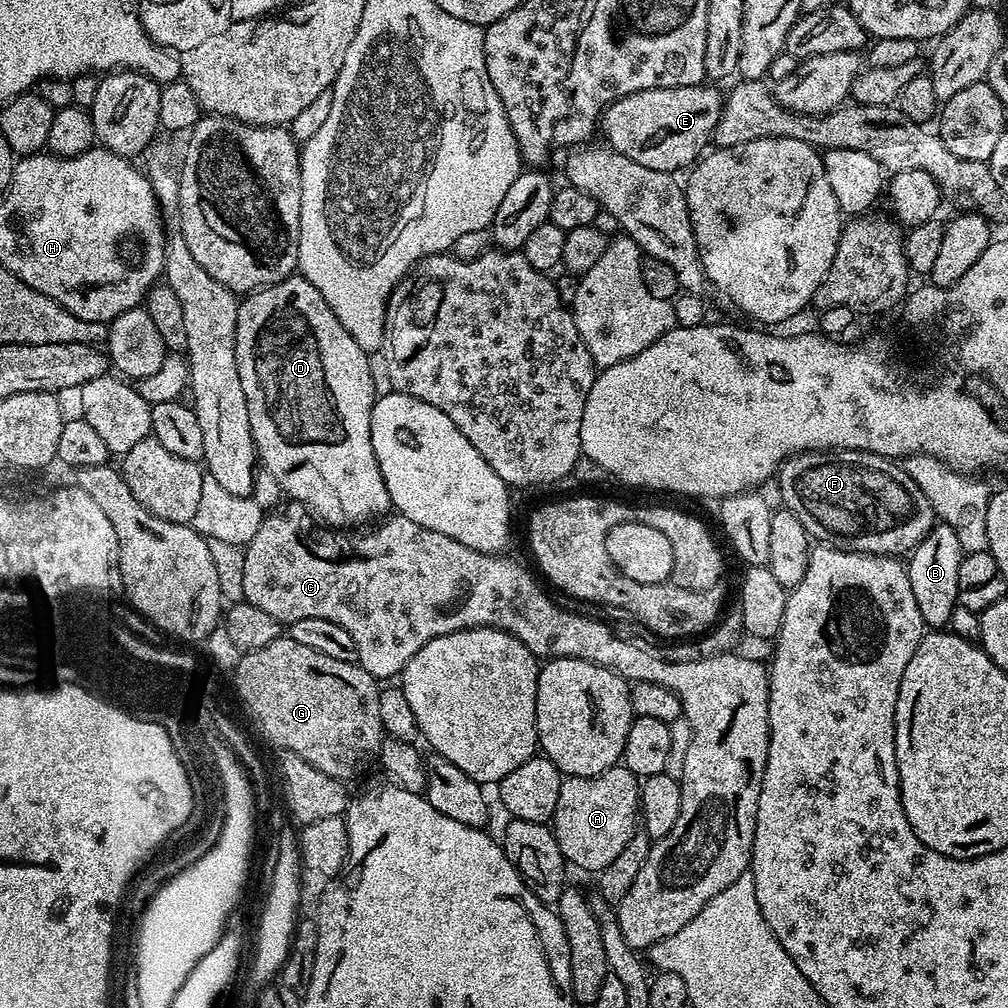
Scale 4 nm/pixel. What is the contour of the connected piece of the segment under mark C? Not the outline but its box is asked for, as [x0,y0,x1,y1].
[242,502,770,950]

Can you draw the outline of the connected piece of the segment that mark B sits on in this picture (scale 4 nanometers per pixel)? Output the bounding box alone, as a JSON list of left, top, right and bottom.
[906,522,965,629]

